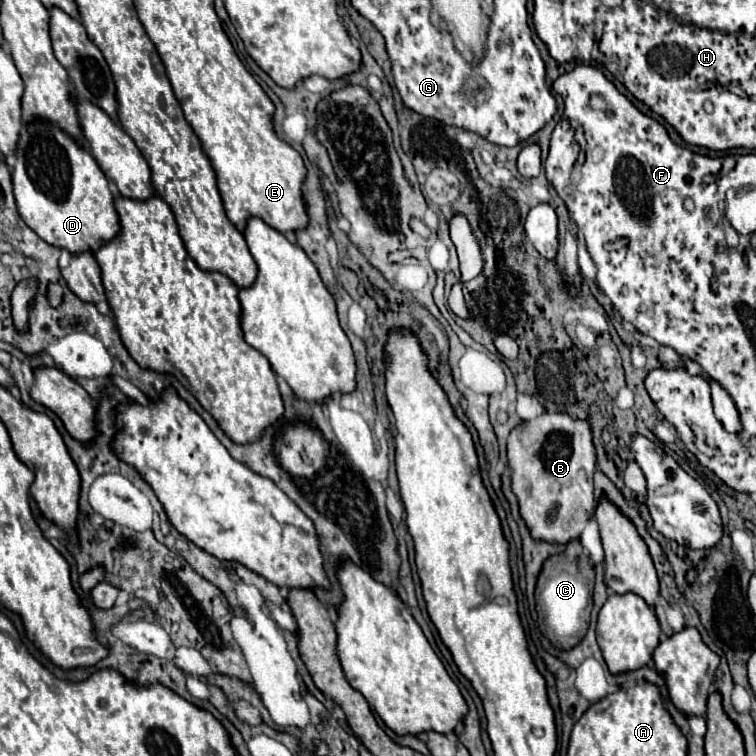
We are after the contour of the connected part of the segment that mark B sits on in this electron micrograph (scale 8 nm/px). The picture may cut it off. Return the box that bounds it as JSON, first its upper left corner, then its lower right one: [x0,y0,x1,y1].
[507,414,595,544]

